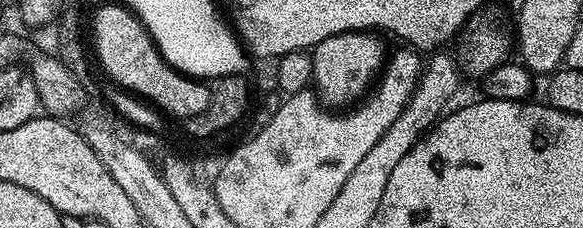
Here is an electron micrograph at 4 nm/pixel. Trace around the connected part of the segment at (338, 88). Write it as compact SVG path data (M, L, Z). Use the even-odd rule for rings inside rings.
M348 30L335 36L327 36L327 40L312 47L312 85L326 107L348 107L374 85L387 61L387 49L377 38L380 37L368 30Z

